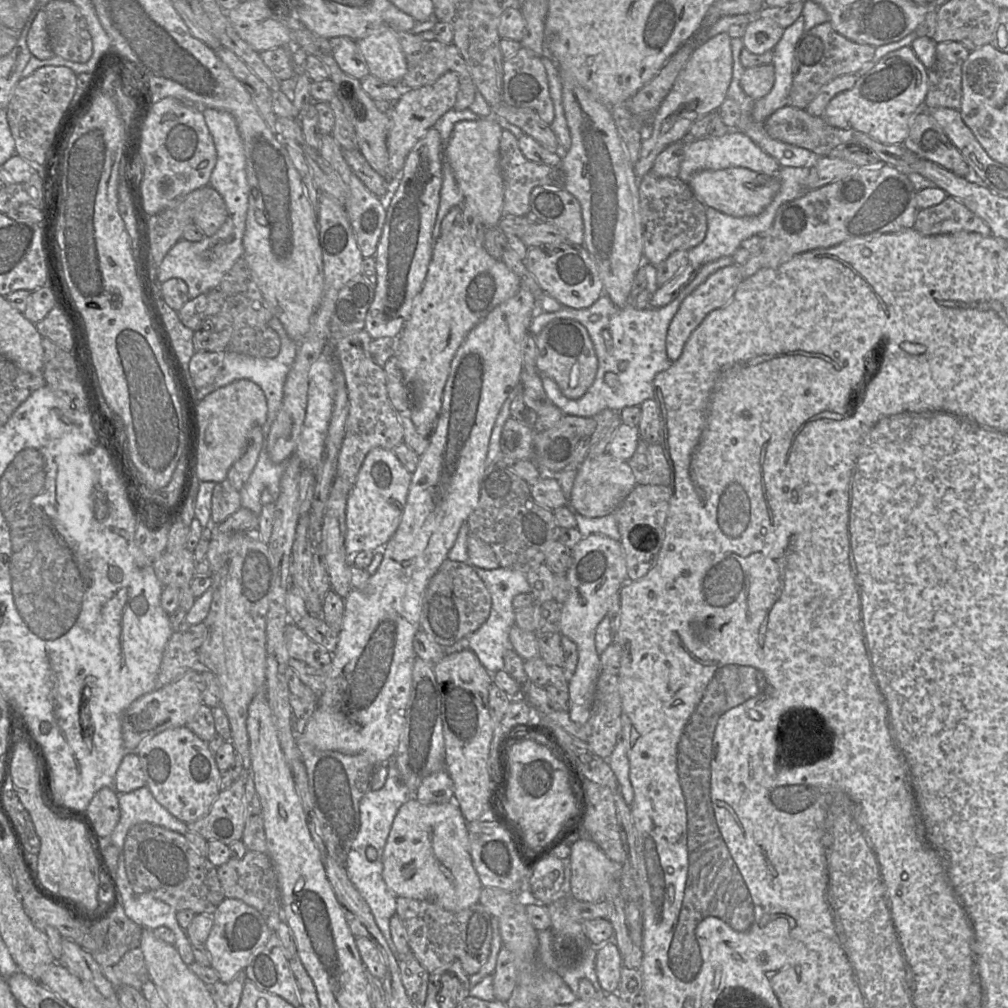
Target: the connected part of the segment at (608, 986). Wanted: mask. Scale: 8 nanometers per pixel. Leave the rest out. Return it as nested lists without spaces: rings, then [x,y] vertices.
[[[614,941],[597,947],[595,971],[601,988],[608,993],[616,993],[621,979],[621,954]]]

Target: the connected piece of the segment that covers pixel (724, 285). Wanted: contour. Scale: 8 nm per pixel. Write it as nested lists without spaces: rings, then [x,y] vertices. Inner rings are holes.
[[[732,264],[711,274],[692,293],[686,296],[673,317],[666,336],[666,352],[668,358],[675,362],[682,354],[685,343],[691,333],[701,324],[705,317],[718,308],[727,305],[733,298],[740,283],[744,280],[741,267]]]

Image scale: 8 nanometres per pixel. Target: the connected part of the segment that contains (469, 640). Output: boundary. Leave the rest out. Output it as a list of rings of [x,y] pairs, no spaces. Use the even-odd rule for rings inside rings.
[[[474,567],[474,569],[479,572],[480,578],[484,581],[492,598],[489,617],[479,629],[461,638],[453,645],[445,647],[444,656],[463,650],[471,650],[490,673],[504,671],[504,656],[512,648],[510,632],[515,625],[516,610],[512,605],[512,601],[516,595],[530,592],[531,588],[526,574],[522,572],[501,567],[496,569]]]

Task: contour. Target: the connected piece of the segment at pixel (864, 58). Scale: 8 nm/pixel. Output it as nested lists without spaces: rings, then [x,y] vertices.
[[[830,22],[804,30],[794,47],[793,81],[788,105],[805,110],[820,90],[837,77],[855,74],[873,60],[876,48],[860,44],[837,33]]]

